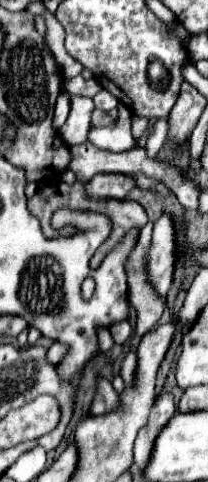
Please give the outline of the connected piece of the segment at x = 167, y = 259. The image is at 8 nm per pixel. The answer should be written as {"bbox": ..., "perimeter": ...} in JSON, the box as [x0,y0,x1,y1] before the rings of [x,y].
{"bbox":[147,214,177,294],"perimeter":[[[163,214],[153,228],[153,240],[147,254],[147,272],[159,294],[167,294],[173,284],[177,264],[177,230],[171,214]]]}

